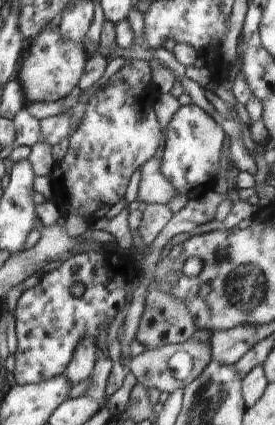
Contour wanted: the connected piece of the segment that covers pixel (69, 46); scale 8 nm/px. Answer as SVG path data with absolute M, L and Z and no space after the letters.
M47 24L47 28L39 32L26 44L24 54L20 60L19 72L17 72L17 81L21 82L25 90L25 99L28 103L58 101L73 88L77 87L79 78L85 72L85 48L79 42L65 40L59 32L57 24Z

